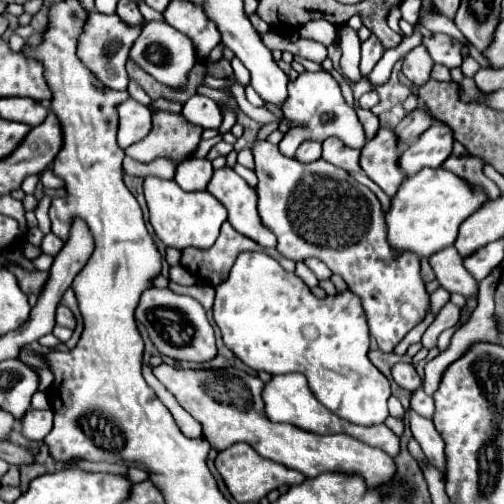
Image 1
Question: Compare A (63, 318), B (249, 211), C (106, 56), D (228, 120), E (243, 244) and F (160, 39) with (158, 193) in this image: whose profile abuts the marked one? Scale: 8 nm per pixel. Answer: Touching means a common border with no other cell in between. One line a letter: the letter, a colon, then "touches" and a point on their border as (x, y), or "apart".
A: apart
B: touches (220, 202)
C: apart
D: apart
E: touches (209, 246)
F: apart

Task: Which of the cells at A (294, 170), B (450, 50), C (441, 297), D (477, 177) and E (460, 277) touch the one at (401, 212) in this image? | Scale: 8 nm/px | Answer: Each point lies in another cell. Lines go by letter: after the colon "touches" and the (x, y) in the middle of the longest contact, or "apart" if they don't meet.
A: touches (390, 243)
B: apart
C: apart
D: touches (467, 181)
E: touches (440, 249)

